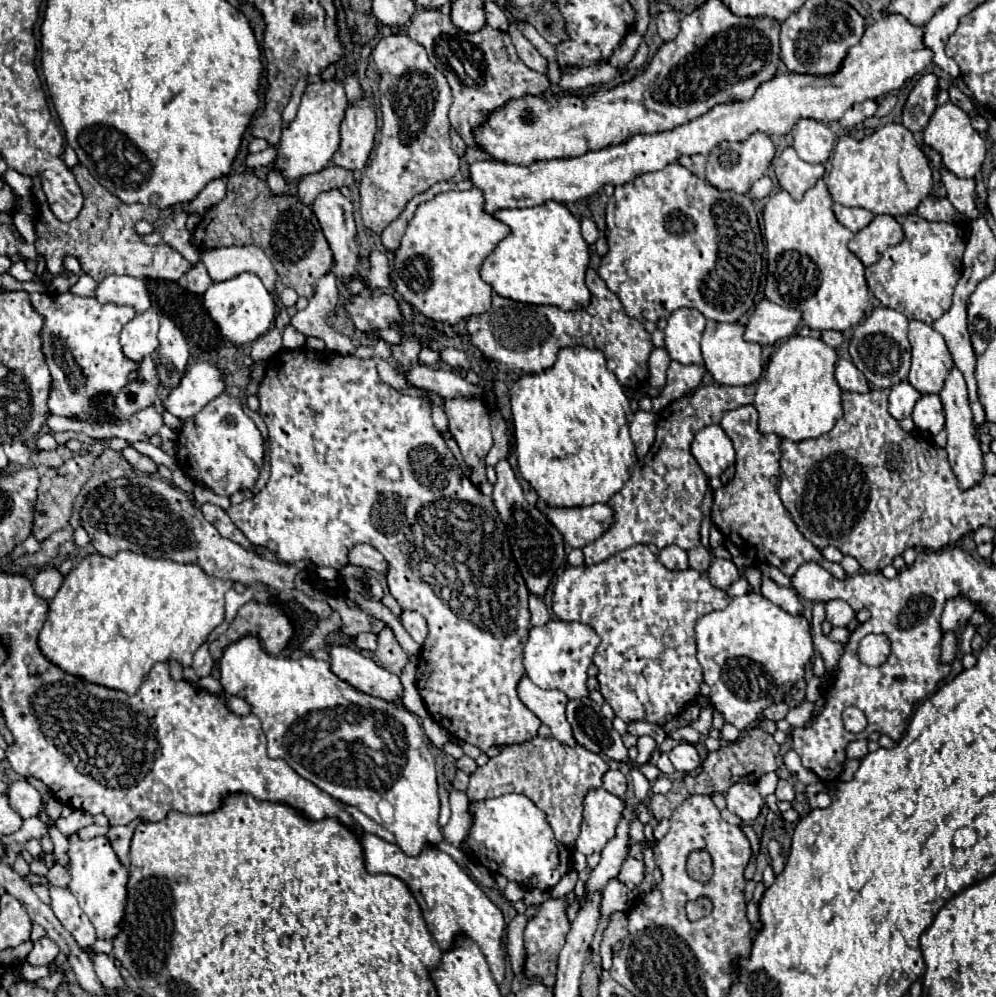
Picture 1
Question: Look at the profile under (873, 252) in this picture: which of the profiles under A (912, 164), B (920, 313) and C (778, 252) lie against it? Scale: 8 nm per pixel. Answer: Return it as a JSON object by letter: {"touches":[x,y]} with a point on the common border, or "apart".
{"A":{"touches":[888,214]},"B":{"touches":[892,245]},"C":{"touches":[853,252]}}

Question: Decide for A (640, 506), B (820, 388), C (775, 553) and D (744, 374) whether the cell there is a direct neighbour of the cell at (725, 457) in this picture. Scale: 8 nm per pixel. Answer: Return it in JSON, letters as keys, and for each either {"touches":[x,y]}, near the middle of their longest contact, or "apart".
{"A":{"touches":[693,454]},"B":"apart","C":{"touches":[731,441]},"D":"apart"}

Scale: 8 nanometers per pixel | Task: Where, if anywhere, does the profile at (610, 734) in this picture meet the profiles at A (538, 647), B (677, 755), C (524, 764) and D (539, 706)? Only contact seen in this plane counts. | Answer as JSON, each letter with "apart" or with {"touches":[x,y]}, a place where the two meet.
{"A":{"touches":[578,697]},"B":"apart","C":{"touches":[589,750]},"D":{"touches":[569,723]}}

